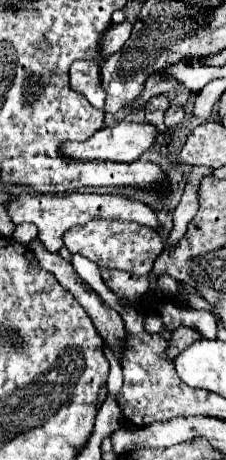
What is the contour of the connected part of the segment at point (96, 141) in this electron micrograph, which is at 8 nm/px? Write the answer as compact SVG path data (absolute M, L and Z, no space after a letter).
M123 120L115 126L95 132L85 142L63 142L61 156L71 160L133 162L151 148L155 136L157 130L153 126Z

